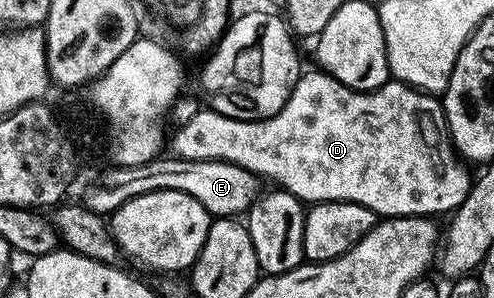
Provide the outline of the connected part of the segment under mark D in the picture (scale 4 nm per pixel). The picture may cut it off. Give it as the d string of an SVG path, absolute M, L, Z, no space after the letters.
M316 71L317 73L302 72L299 80L295 83L295 87L291 91L291 95L287 99L287 103L283 103L283 107L275 115L271 115L267 119L259 119L258 121L244 121L243 119L231 119L227 115L217 113L214 109L208 107L198 108L195 115L191 115L191 119L187 119L185 125L176 126L175 132L172 134L171 145L173 141L172 156L182 157L183 159L199 159L200 161L226 161L227 163L235 163L239 167L243 167L247 171L256 173L258 178L265 177L274 186L280 187L282 190L289 192L302 203L316 203L318 201L350 201L351 203L359 203L363 207L367 207L372 213L377 214L378 218L386 217L427 217L436 218L436 213L452 214L454 209L458 209L463 203L463 199L467 199L471 188L471 176L465 168L466 162L462 160L456 149L453 148L453 139L449 136L449 126L445 123L445 111L442 102L438 100L434 94L422 93L419 89L412 89L410 85L404 85L403 82L396 79L390 79L383 87L379 87L373 93L360 93L358 89L347 87L343 83L339 83L330 73L324 71Z

